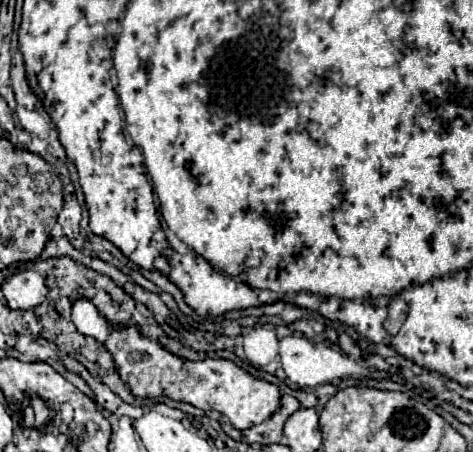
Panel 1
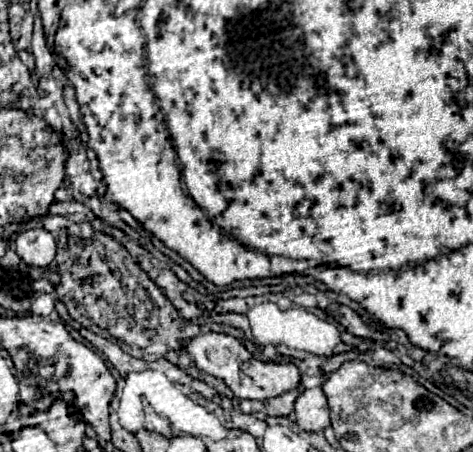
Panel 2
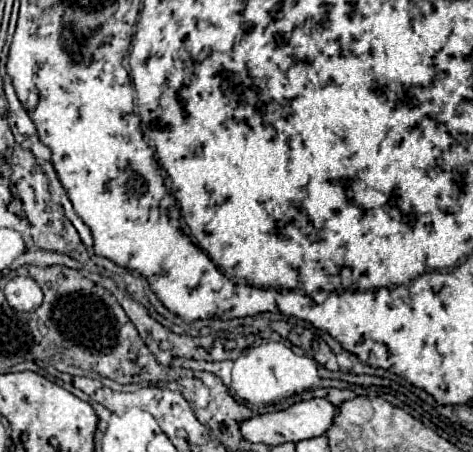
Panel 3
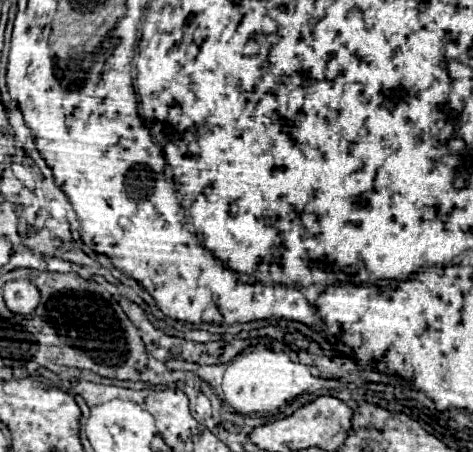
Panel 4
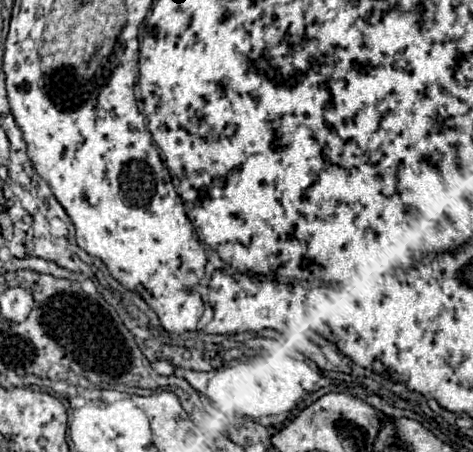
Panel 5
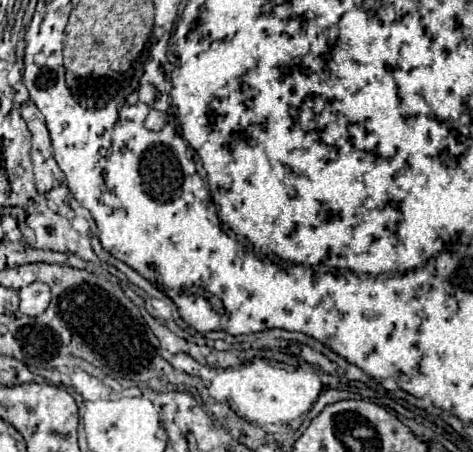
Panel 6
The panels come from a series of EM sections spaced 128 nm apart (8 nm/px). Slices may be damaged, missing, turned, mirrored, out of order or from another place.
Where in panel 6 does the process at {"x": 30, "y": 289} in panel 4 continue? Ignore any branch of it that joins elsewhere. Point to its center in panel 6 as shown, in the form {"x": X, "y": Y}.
{"x": 34, "y": 299}

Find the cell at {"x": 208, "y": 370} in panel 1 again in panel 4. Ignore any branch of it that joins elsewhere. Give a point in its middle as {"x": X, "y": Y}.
{"x": 324, "y": 424}

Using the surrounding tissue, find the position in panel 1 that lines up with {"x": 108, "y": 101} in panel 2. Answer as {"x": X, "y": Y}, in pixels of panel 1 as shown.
{"x": 89, "y": 141}

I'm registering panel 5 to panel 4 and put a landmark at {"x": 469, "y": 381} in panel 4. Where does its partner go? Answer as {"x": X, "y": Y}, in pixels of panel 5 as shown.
{"x": 472, "y": 377}

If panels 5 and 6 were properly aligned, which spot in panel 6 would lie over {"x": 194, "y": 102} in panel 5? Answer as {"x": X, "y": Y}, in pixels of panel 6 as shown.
{"x": 218, "y": 95}

